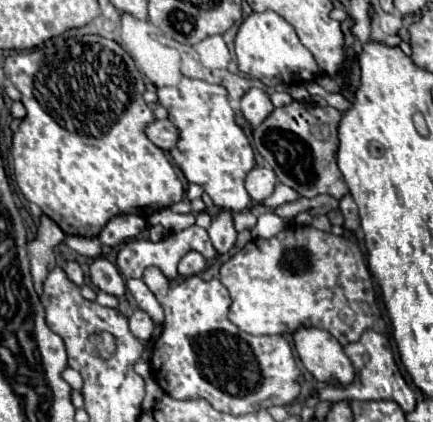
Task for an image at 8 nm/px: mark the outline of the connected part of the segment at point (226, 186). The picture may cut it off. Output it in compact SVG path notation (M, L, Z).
M182 77L178 85L160 87L158 99L168 109L170 121L180 129L180 141L170 155L188 183L200 185L220 209L232 213L248 209L252 199L244 189L244 179L248 171L256 167L256 161L248 137L236 125L234 111L228 103L228 91L222 85Z

